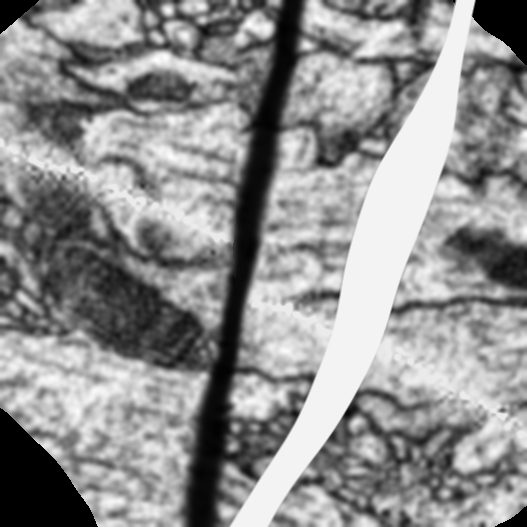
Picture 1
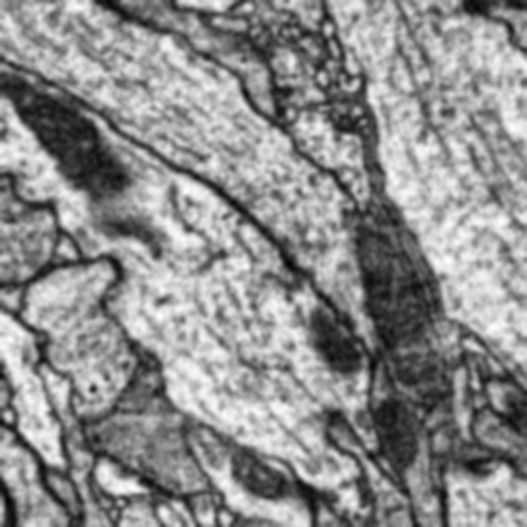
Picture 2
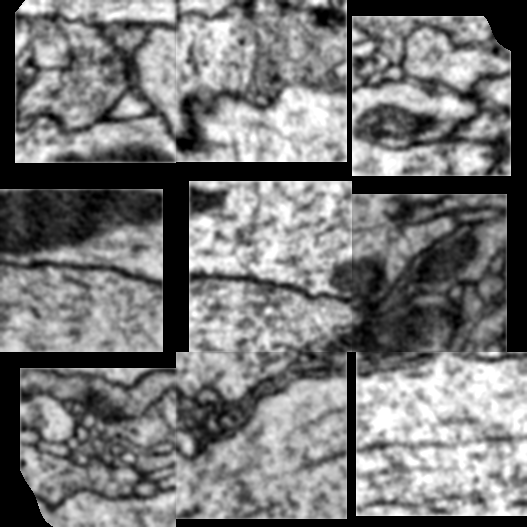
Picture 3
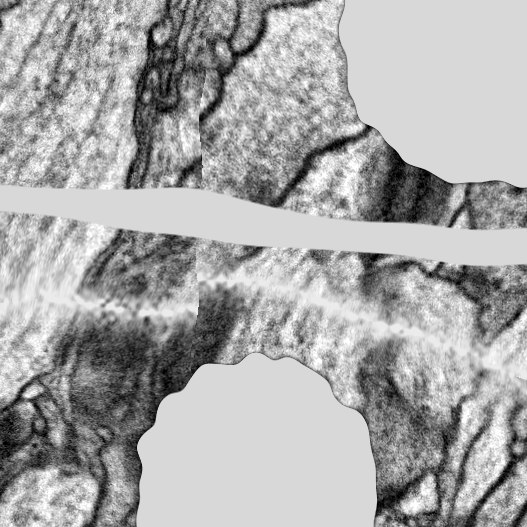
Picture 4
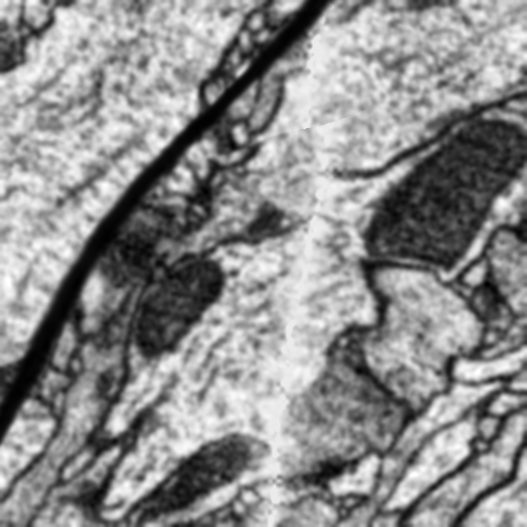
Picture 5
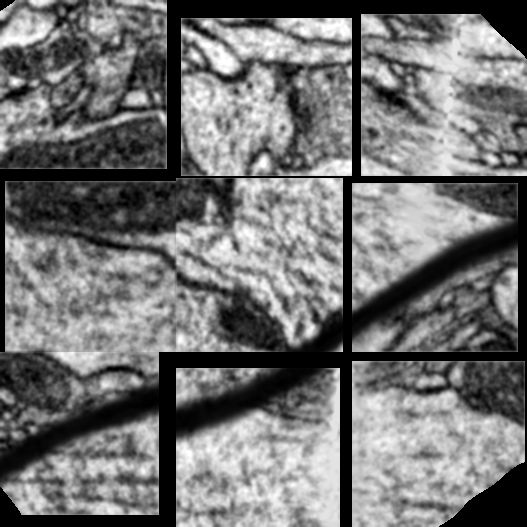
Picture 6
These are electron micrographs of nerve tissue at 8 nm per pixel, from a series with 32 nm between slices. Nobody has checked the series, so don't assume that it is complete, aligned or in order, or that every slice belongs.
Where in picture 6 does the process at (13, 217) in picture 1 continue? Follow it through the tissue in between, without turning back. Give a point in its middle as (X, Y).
(468, 301)

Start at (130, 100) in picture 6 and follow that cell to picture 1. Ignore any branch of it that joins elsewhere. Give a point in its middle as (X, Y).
(370, 144)

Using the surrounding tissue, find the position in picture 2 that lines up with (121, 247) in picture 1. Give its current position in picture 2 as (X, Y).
(372, 366)

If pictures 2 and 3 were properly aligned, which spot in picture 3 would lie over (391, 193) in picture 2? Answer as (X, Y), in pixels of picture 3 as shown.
(307, 384)

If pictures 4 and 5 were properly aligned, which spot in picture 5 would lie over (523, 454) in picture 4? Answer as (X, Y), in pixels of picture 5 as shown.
(487, 451)

